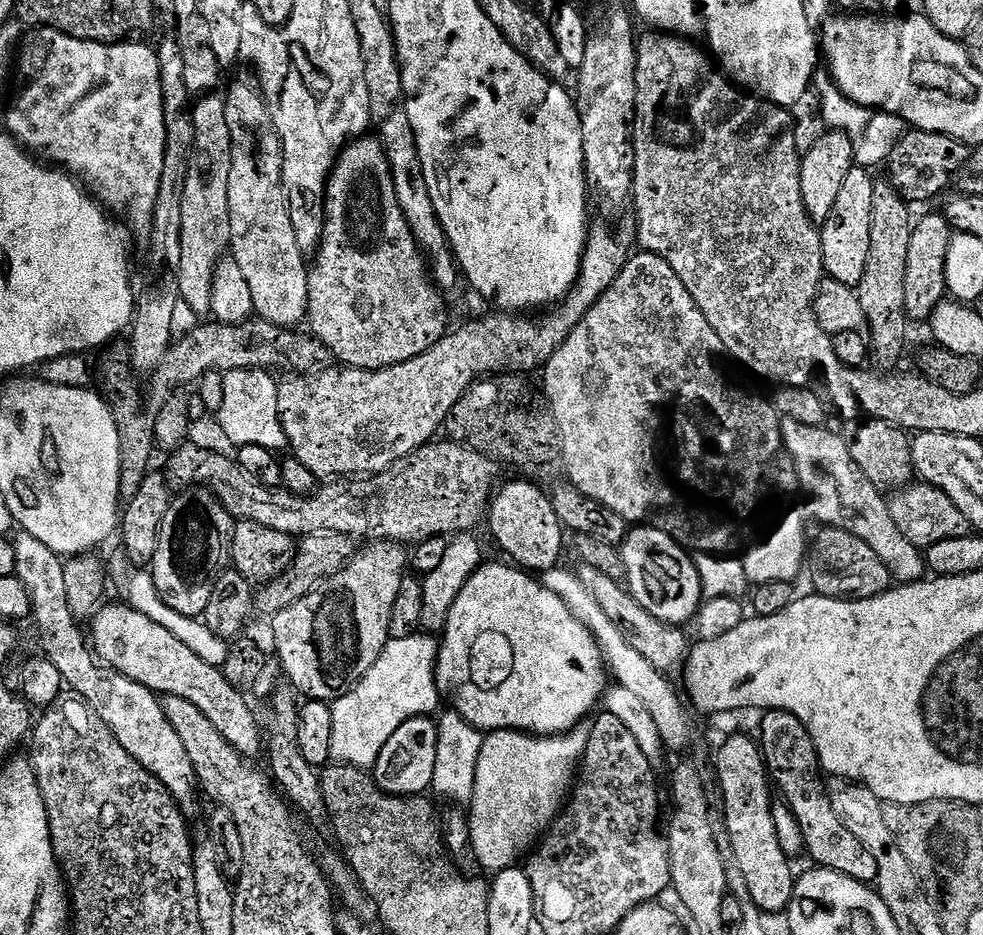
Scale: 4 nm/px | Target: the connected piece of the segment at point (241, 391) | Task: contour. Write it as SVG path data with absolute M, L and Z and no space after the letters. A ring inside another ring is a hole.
M247 368L224 373L226 390L218 413L220 428L233 446L250 444L262 446L277 454L288 448L288 439L282 430L278 414L278 380L271 371L263 368Z

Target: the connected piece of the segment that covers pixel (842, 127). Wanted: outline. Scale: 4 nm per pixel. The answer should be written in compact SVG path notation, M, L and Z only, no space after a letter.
M817 70L812 75L814 90L822 102L822 114L825 125L833 132L846 134L852 143L852 159L861 168L876 170L876 167L883 165L888 156L894 150L894 146L903 138L906 125L902 118L898 118L889 112L871 108L864 108L858 102L851 100L846 93L836 87L832 73L828 70Z

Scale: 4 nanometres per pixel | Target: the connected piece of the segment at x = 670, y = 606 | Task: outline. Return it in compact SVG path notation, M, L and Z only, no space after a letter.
M633 527L620 548L620 560L628 571L627 591L636 599L638 606L642 606L642 610L650 610L654 618L684 626L699 612L704 597L693 557L664 529Z

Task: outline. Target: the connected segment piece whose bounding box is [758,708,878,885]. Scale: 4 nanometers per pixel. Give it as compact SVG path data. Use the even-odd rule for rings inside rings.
M773 708L761 716L764 717L760 720L758 743L764 754L764 764L768 767L768 775L775 791L784 795L781 796L783 803L788 805L801 826L807 855L812 855L811 863L871 885L878 877L878 862L870 849L858 842L858 838L854 838L854 834L850 834L846 826L842 826L842 818L834 814L820 759L806 726L802 726L802 722L798 722L798 718L794 718L794 714L786 710Z

